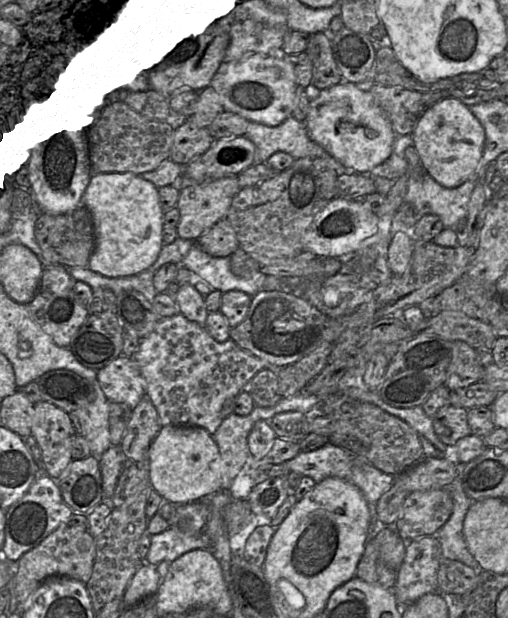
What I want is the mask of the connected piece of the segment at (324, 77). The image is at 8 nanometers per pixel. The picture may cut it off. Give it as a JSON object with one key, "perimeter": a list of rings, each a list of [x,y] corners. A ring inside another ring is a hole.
{"perimeter":[[[330,31],[310,34],[305,52],[313,64],[311,83],[320,91],[343,82],[343,76],[333,57]]]}

